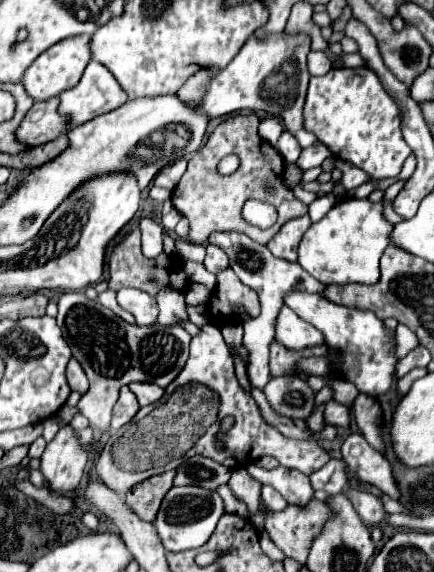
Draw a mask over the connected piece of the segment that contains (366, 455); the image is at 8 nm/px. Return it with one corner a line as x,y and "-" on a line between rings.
351,433
341,445
341,455
349,469
355,471
363,481
379,487
393,499
399,499
399,487
395,487
397,483
393,479
389,461
377,449
373,449
363,435

